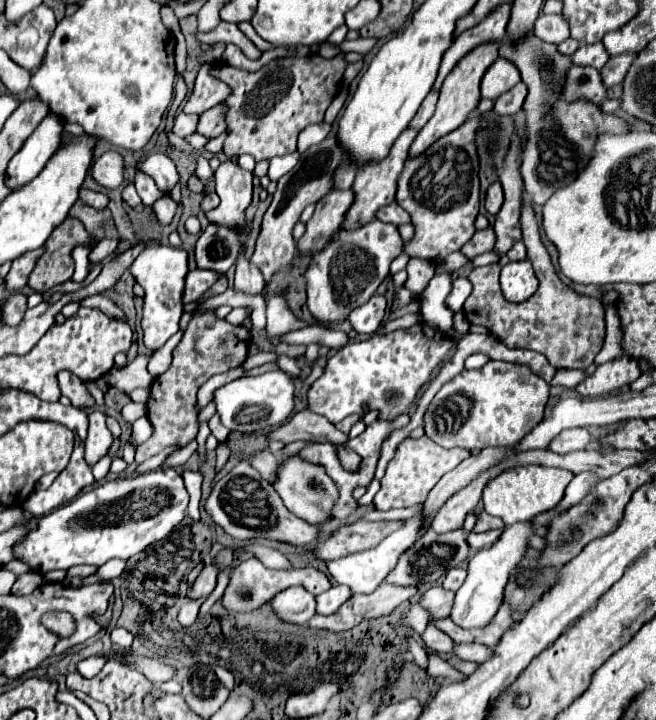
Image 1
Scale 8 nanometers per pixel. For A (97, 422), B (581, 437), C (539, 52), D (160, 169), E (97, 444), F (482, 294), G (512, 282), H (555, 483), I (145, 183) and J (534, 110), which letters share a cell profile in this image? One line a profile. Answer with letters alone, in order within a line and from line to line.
A E
B
C J
D
F
G
H
I

